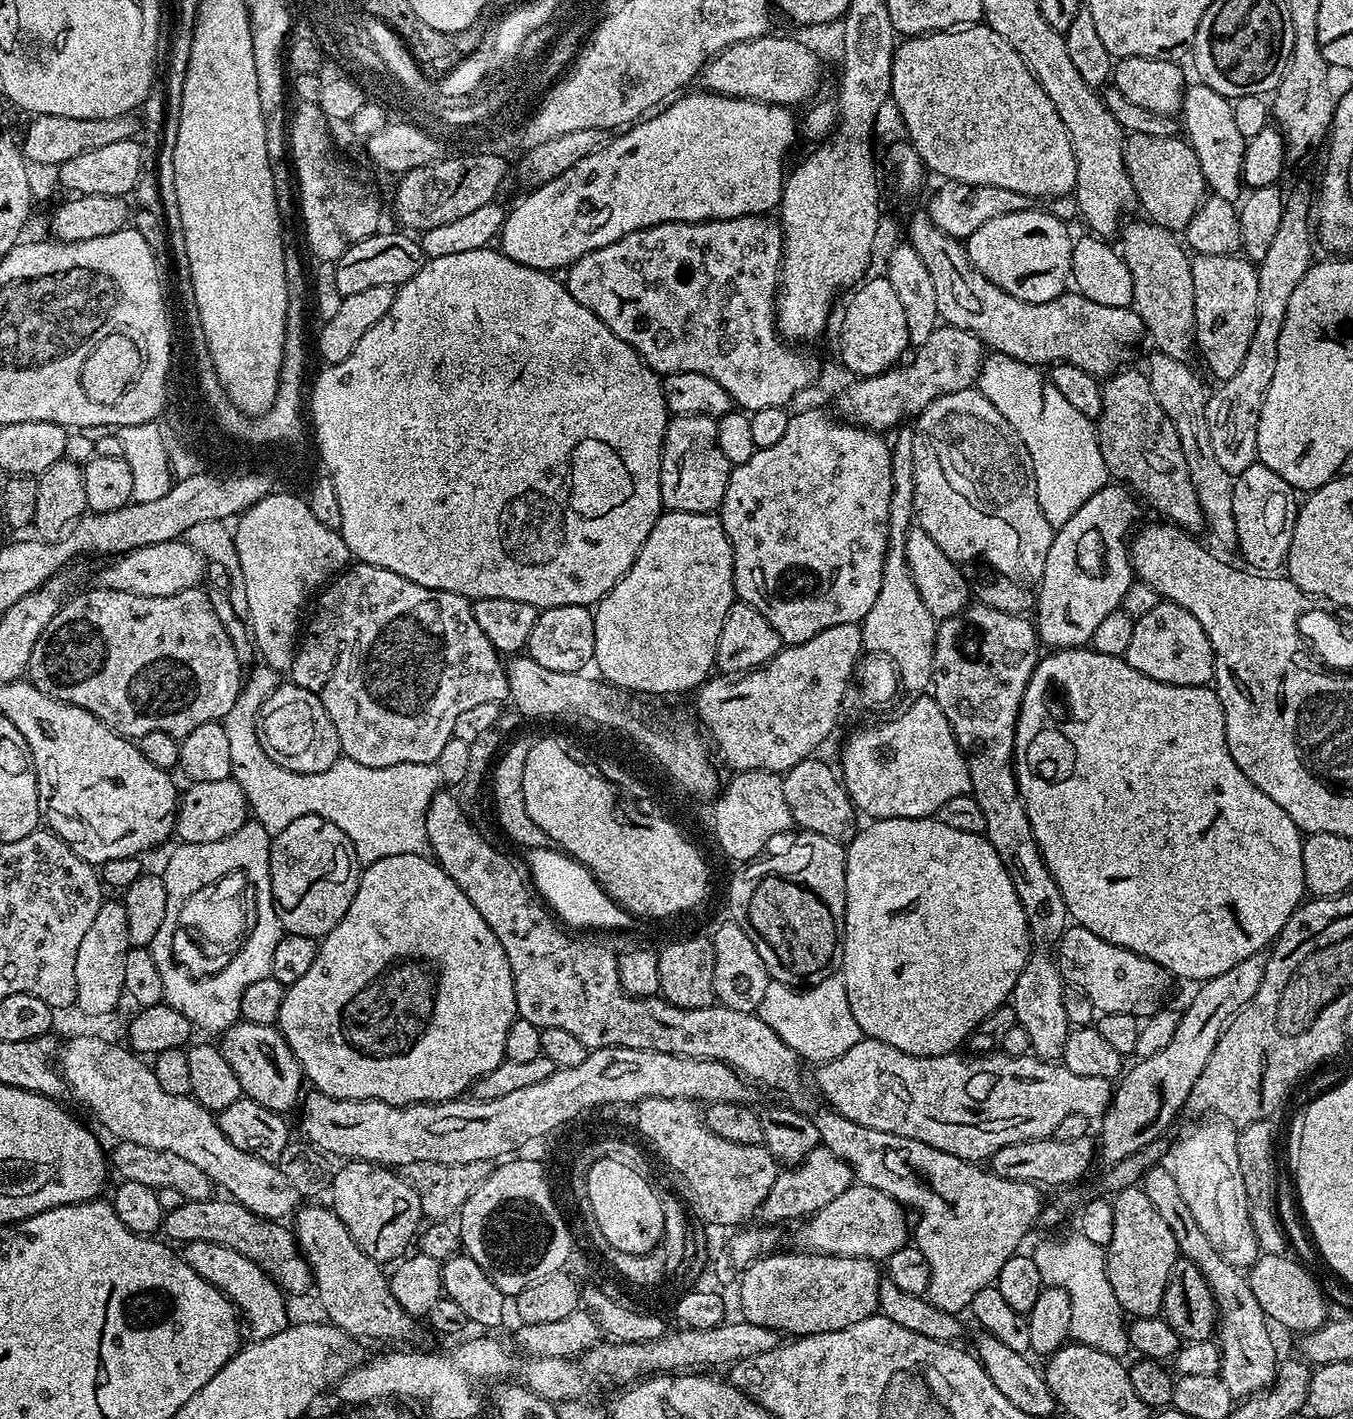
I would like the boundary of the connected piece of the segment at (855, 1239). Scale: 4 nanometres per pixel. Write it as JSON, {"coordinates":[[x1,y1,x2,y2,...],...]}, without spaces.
{"coordinates":[[853,1182,830,1206,822,1206,814,1215,807,1217,799,1225,800,1233,796,1240,805,1252,820,1252,823,1256,853,1256,854,1258,866,1258,877,1262,887,1261,894,1250,905,1247,910,1240,910,1220,907,1220,906,1209,898,1203,890,1194,882,1190,874,1190,874,1186,866,1186]]}

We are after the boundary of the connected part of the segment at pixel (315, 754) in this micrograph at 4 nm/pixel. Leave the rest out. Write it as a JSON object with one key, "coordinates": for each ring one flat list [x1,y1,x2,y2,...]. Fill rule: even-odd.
{"coordinates":[[291,682,281,683,272,691,268,701,261,704,256,718,256,737,260,739,262,750,266,750,278,766,298,774,330,770,330,766,342,756,338,730,334,730,334,722,330,722,330,714,326,714,322,702,318,702,310,690]]}

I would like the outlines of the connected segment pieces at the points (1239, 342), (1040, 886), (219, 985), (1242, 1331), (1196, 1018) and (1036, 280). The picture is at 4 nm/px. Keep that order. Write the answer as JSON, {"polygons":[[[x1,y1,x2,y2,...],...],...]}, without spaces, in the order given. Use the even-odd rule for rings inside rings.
{"polygons":[[[1210,254,1192,260,1194,274,1194,314,1196,315,1196,347,1204,355,1208,368,1223,382,1235,372,1250,350,1254,326,1258,322,1257,265,1243,255]],[[969,603,968,607,958,614,939,621,934,642,930,695,938,702,942,714,946,714,946,722,950,722,960,752,966,758,972,783,970,794,978,802,978,806,982,806,982,814,986,818,983,835,988,837,990,846,994,846,998,858,1002,858,1002,866,1006,866,1010,882,1014,882,1014,890,1018,894,1018,902,1022,902,1029,929,1063,930,1070,924,1066,902,1062,902,1062,890,1058,890,1034,838,1034,830,1030,826,1030,818,1026,814,1020,788,1016,784,1014,767,1016,723,1020,717,1026,686,1034,674,1041,652,1042,648,1031,619,1004,614,1002,610,994,610,985,604]],[[255,822,243,824,237,832,222,838,218,842,202,842,201,844,181,843,168,856,164,864,162,875,166,886,166,918,162,918,162,926,158,926,158,934,146,946,150,958,158,966,158,974,162,977,163,1003,170,1005,178,1014,186,1014,190,1018,193,1029,204,1032,222,1034,232,1024,240,1020,242,994,246,994,254,982,272,974,270,961,274,959,274,949,286,934,282,922,272,905,272,891,270,890,270,846,272,837,268,831],[230,870,238,870,246,874,256,899,256,913,250,924,250,931,243,937,240,949,227,972,220,972,206,981,195,983,188,977,174,970,169,959,169,937,177,925,178,910,182,910,185,899,195,894,200,884,219,878,222,874,230,874]],[[1157,1166,1144,1175,1142,1187,1146,1198,1162,1214,1166,1226,1170,1226,1170,1234,1174,1234,1176,1247,1183,1259,1194,1262,1198,1270,1206,1278,1212,1297,1216,1300,1218,1313,1218,1347,1220,1350,1219,1376,1234,1398,1247,1398,1255,1392,1271,1388,1276,1380,1276,1344,1268,1333,1270,1321,1264,1315,1262,1306,1258,1306,1258,1298,1254,1298,1254,1290,1250,1290,1247,1275,1241,1269,1235,1268,1214,1246,1210,1246,1210,1238,1198,1227,1194,1214,1190,1214,1190,1206,1182,1198,1178,1190,1178,1182,1174,1174,1170,1174,1167,1166]],[[1257,954,1238,962,1238,966,1230,966,1226,974,1203,981,1188,1009,1180,1012,1180,1021,1170,1042,1152,1057,1137,1059,1136,1065,1133,1068,1131,1065,1119,1077,1112,1093,1112,1104,1099,1121,1098,1160,1101,1165,1122,1162,1122,1158,1142,1150,1142,1146,1161,1139,1163,1132,1160,1131,1187,1105,1190,1090,1194,1090,1198,1074,1202,1074,1206,1062,1210,1062,1210,1054,1214,1054,1214,1046,1218,1046,1218,1038,1228,1021,1258,994,1264,962,1265,957]],[[1031,207,1018,214,1002,214,1002,218,978,226,966,241,970,262,987,280,1022,302,1035,304,1050,302,1069,287,1074,243,1065,221,1051,211,1036,211]]]}

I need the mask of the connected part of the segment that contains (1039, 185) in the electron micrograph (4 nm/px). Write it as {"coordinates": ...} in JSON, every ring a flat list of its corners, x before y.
{"coordinates":[[983,22,951,32,901,39,892,59,890,100,896,103,908,131,907,139,924,159,925,169,944,176,940,178,945,181,1002,186,1002,190,1016,190,1033,198,1066,196,1076,187,1074,150,1054,102,1046,98,1046,90,1042,90,1018,50]]}

